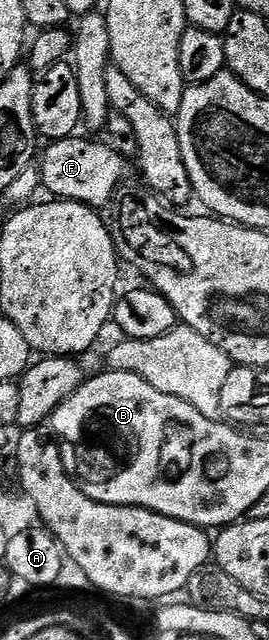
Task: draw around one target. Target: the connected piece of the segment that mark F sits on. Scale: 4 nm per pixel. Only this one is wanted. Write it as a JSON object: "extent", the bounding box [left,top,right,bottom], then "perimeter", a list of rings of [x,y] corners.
{"extent":[39,135,131,211],"perimeter":[[[74,135],[52,142],[48,146],[49,150],[46,153],[44,150],[40,154],[39,176],[44,192],[53,193],[49,195],[54,198],[62,201],[77,201],[80,205],[101,211],[104,210],[104,205],[114,204],[122,188],[120,185],[129,177],[131,161],[130,158],[119,155],[104,140],[88,141],[81,136]]]}

